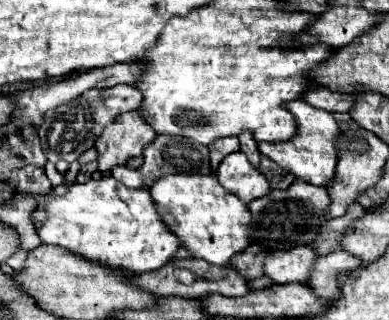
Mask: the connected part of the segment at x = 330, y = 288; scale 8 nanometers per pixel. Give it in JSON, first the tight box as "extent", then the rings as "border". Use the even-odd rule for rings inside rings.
{"extent":[307,250,363,300],"border":[[[333,250],[327,256],[319,256],[315,260],[307,286],[321,300],[335,300],[335,296],[339,296],[337,276],[341,272],[351,272],[359,266],[363,266],[363,262],[359,262],[359,258],[355,258],[343,250]]]}

